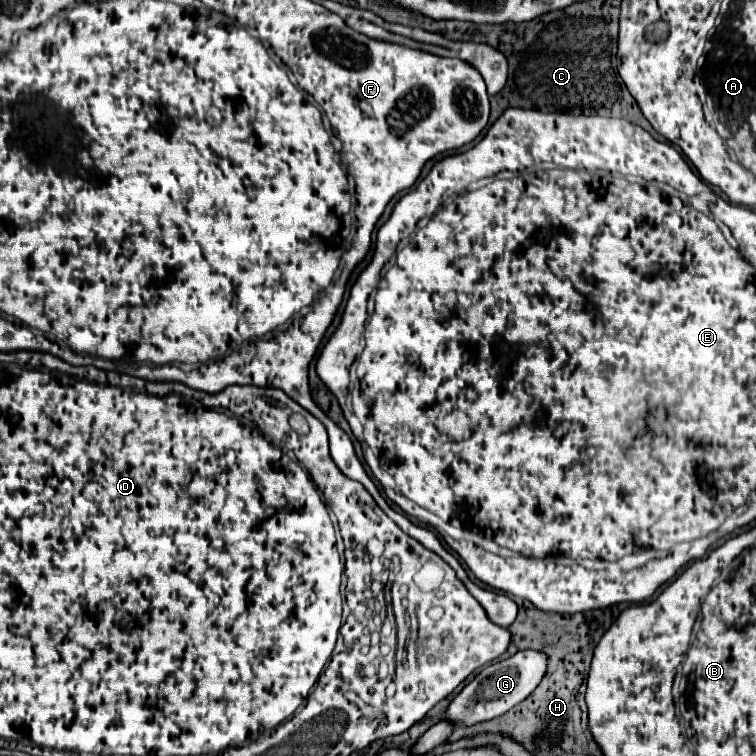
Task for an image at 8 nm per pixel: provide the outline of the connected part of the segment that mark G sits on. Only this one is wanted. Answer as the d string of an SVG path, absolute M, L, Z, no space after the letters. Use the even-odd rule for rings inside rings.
M521 650L517 654L513 654L507 660L495 662L487 668L483 668L451 702L451 706L445 712L445 718L453 720L457 726L461 724L477 724L483 720L491 720L495 716L501 716L505 712L509 712L513 706L517 706L519 702L523 702L543 680L543 676L547 674L547 664L549 664L549 656L541 650Z

